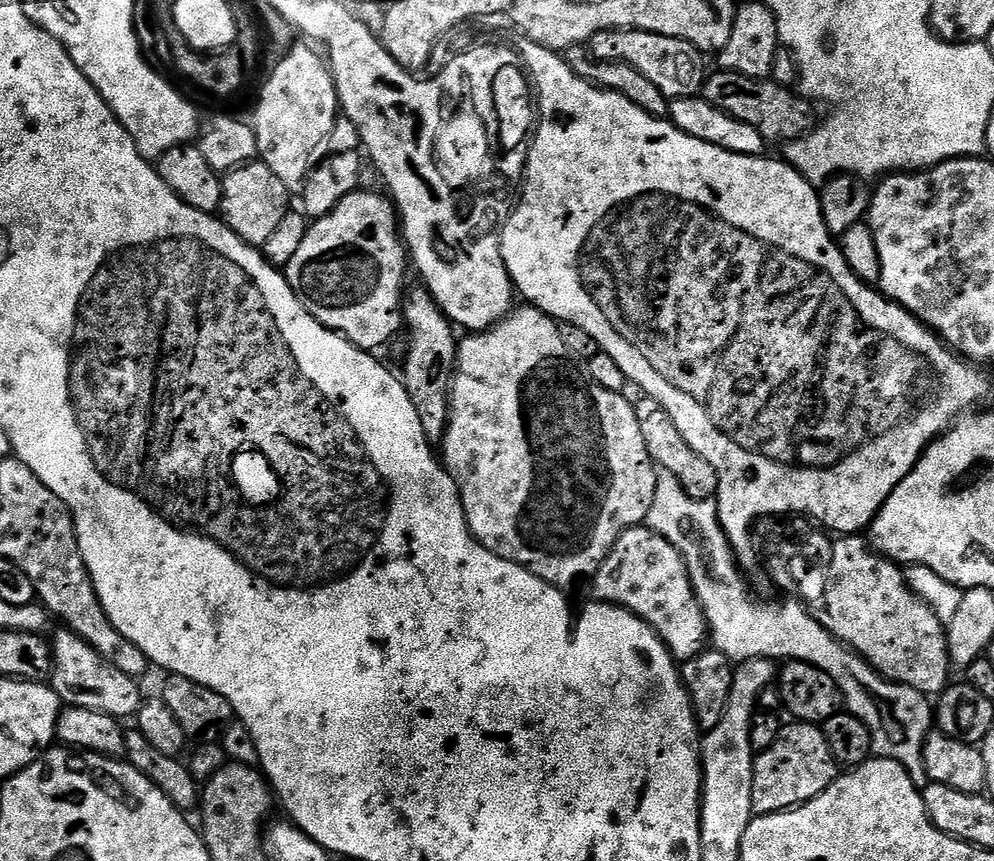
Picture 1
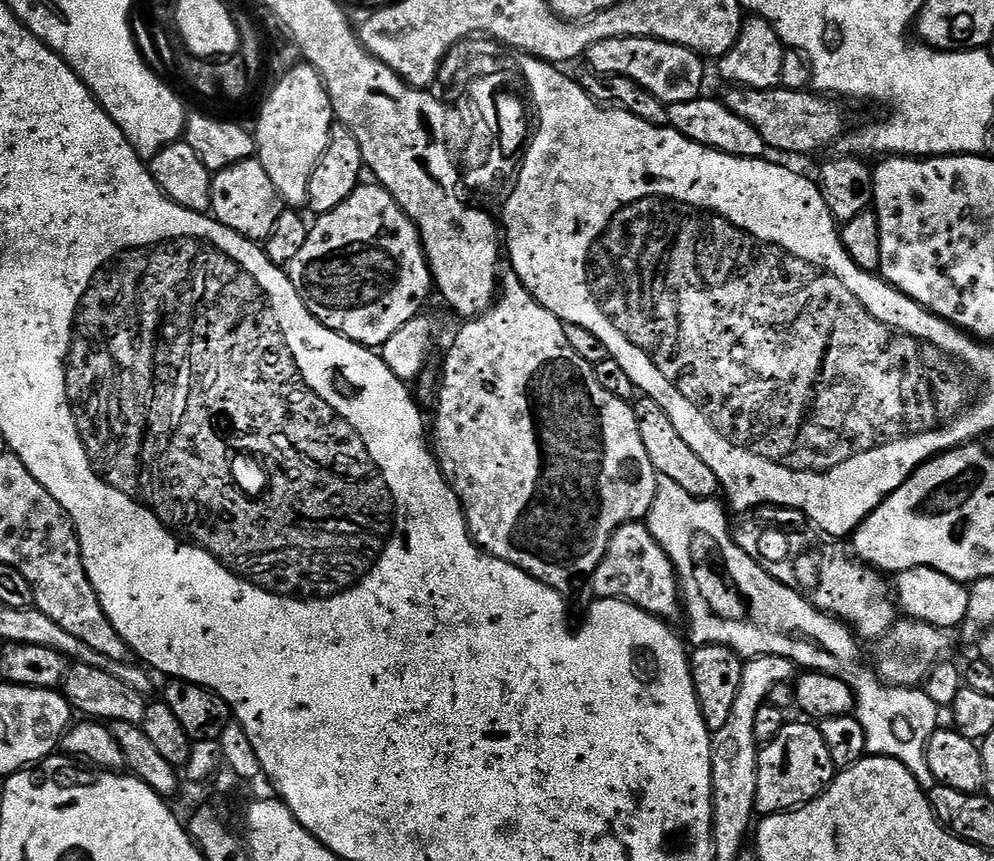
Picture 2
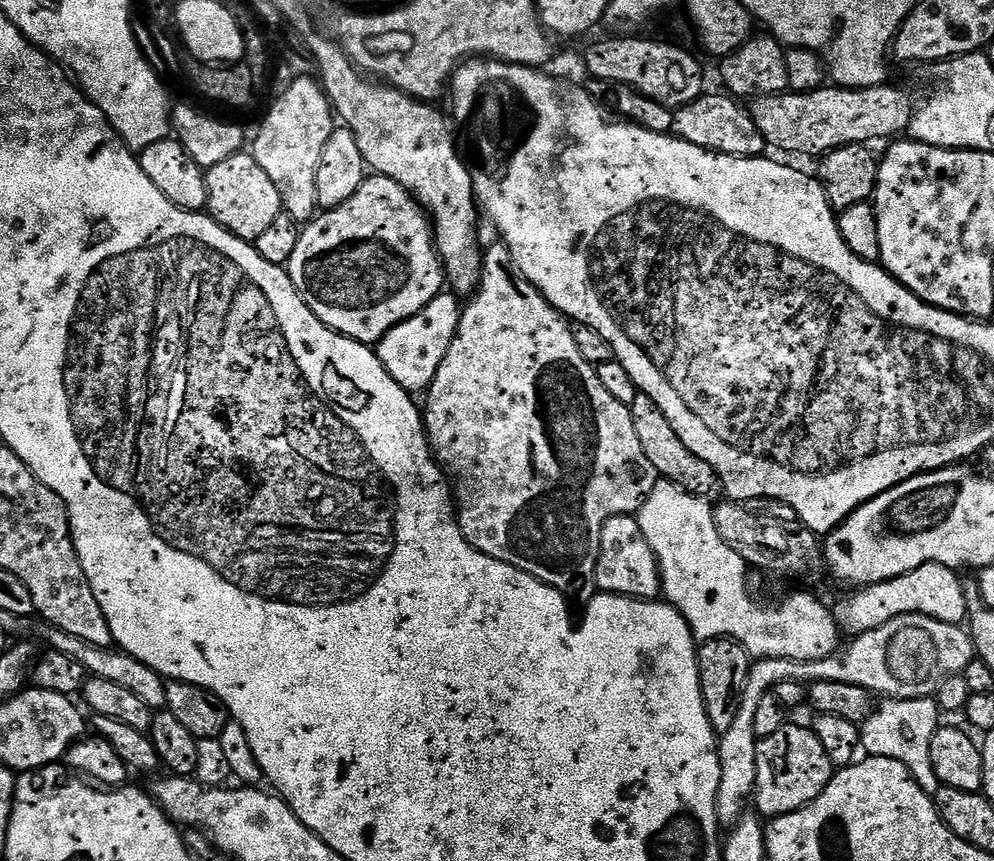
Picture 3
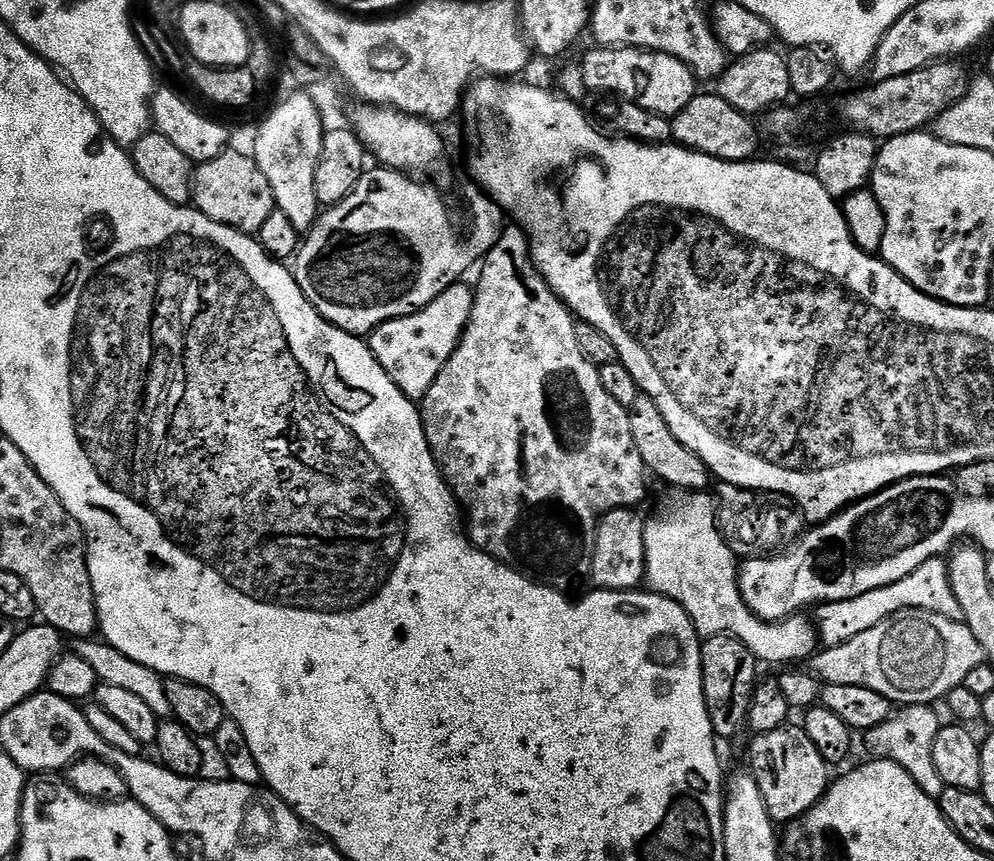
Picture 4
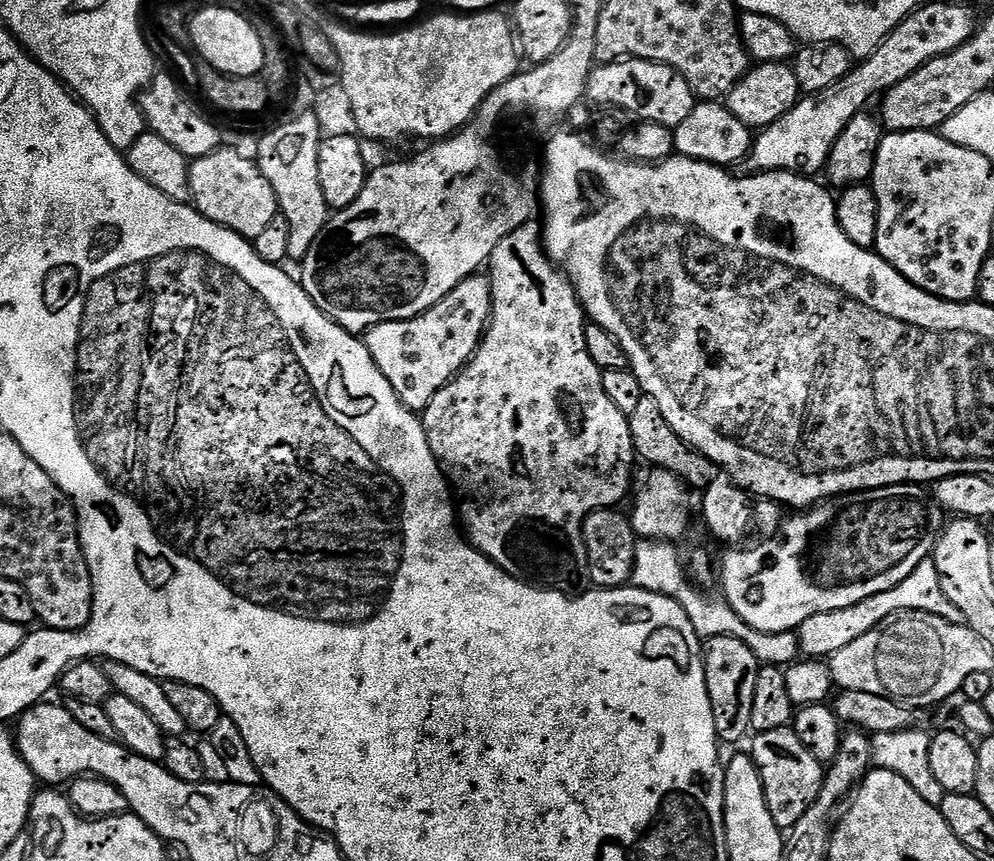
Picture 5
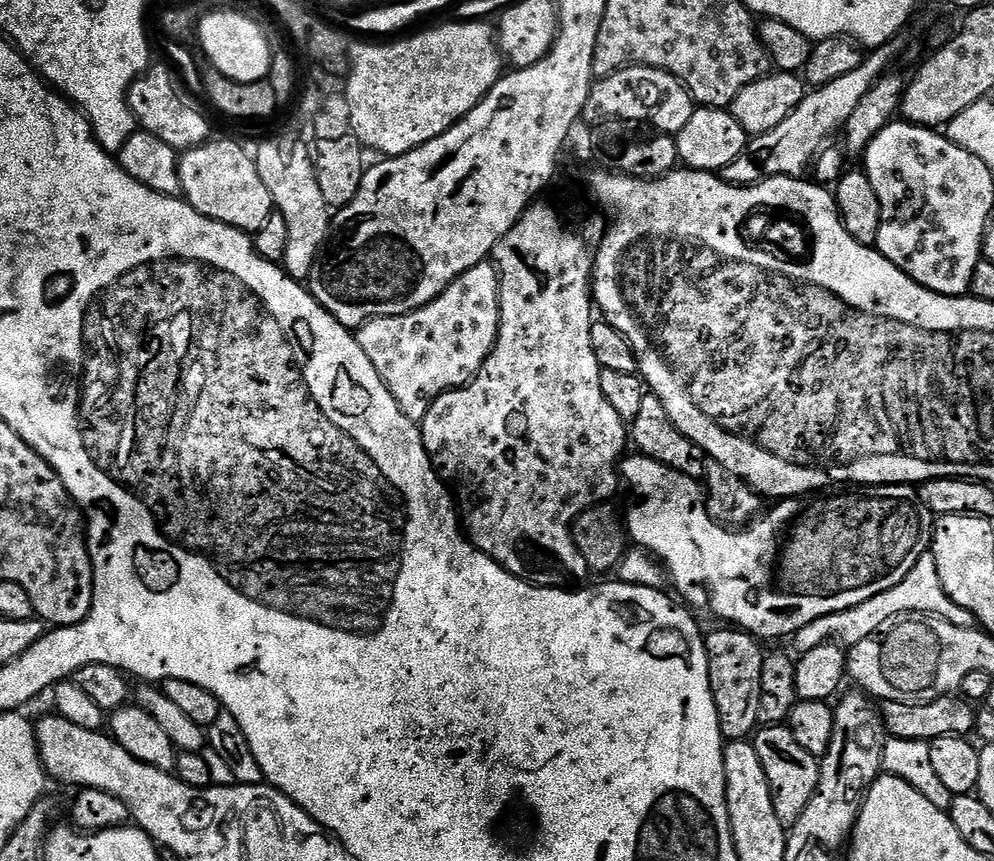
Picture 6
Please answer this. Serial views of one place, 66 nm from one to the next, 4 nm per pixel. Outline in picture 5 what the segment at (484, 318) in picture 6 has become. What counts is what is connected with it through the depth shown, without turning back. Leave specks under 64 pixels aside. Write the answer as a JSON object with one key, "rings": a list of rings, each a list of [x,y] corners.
{"rings":[[[477,274],[465,278],[442,298],[442,302],[430,306],[430,310],[412,320],[391,320],[374,325],[368,329],[363,342],[394,394],[398,394],[411,412],[420,414],[434,394],[467,366],[491,317],[492,282],[487,275]]]}

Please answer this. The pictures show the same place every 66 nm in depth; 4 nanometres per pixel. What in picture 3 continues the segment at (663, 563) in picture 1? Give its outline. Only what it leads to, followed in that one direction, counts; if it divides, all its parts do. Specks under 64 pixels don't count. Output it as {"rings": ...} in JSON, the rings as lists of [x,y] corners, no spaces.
{"rings":[[[635,515],[615,516],[602,528],[600,557],[596,563],[594,584],[601,593],[610,596],[631,596],[634,600],[655,601],[661,595],[660,563],[650,550],[650,542],[642,534],[642,526]]]}

